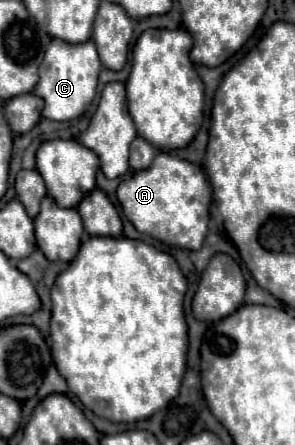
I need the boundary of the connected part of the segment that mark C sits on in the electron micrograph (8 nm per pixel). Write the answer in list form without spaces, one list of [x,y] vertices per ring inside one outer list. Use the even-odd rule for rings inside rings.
[[[52,40],[38,70],[38,76],[40,76],[38,86],[34,88],[34,94],[42,96],[44,100],[42,116],[56,122],[78,118],[96,96],[100,68],[102,66],[92,40],[82,44],[66,44],[62,40]]]

